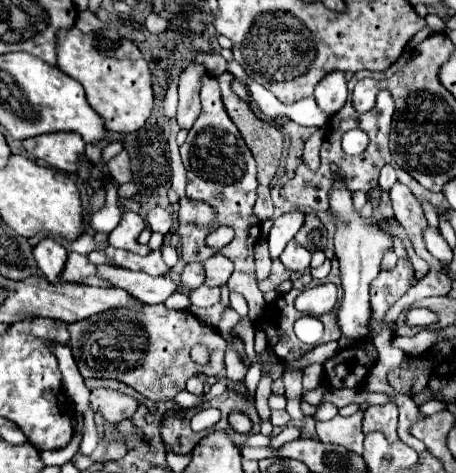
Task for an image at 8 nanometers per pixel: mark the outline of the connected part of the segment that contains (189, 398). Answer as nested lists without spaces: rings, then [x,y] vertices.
[[[182,391],[180,395],[176,395],[176,397],[174,397],[176,405],[178,405],[178,407],[182,407],[182,409],[188,409],[188,407],[196,405],[200,399],[202,399],[200,395],[194,395],[194,393],[190,393],[190,391]]]

